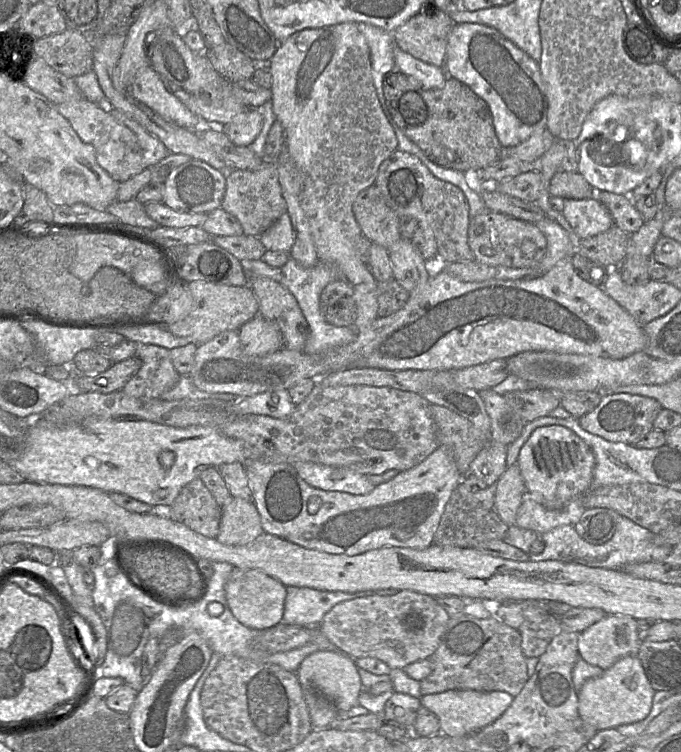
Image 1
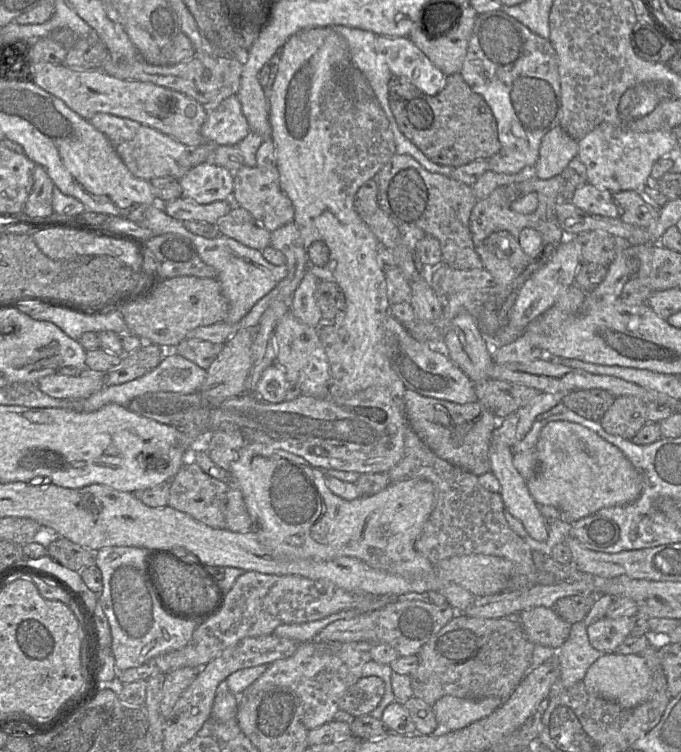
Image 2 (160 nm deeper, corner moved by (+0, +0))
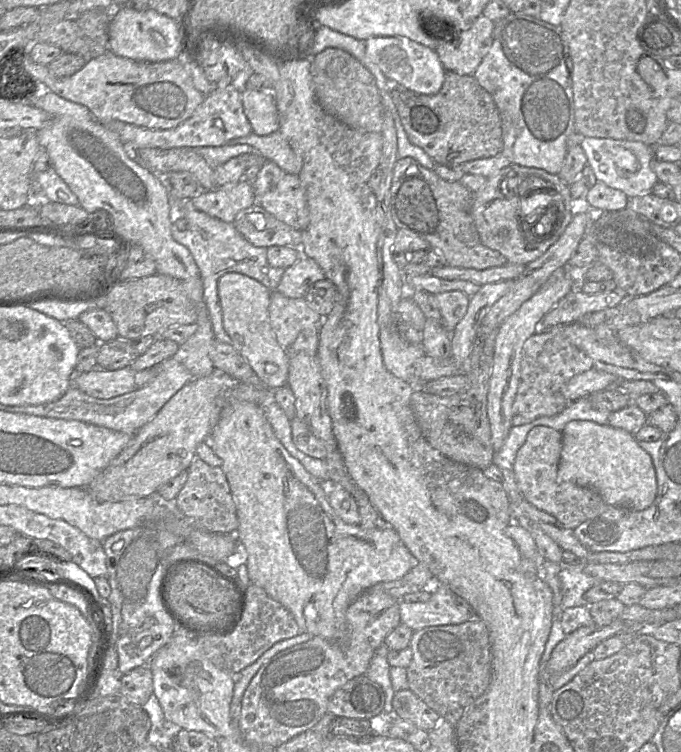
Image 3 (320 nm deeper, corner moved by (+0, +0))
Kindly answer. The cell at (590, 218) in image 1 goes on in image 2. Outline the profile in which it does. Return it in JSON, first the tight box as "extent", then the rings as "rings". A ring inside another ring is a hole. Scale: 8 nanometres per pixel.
{"extent":[570,183,618,218],"rings":[[[586,183],[576,188],[570,201],[581,210],[609,218],[618,218],[618,205],[613,193]]]}

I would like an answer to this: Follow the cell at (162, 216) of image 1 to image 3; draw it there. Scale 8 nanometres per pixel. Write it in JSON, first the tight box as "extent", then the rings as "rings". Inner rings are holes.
{"extent":[191,180,255,222],"rings":[[[241,180],[212,190],[203,190],[191,198],[197,210],[224,222],[233,222],[237,214],[255,204],[252,183]]]}

